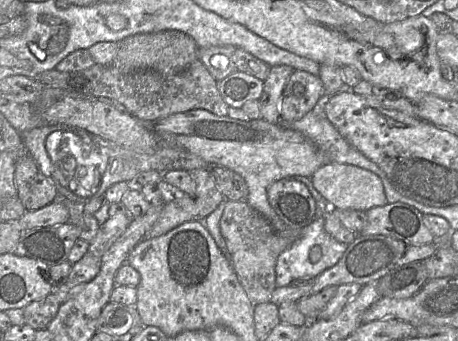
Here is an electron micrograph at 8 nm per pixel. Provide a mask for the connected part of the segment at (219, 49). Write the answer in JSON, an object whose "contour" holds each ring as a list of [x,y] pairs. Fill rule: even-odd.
{"contour":[[[231,45],[199,48],[198,59],[216,82],[235,72],[244,72],[264,81],[271,70],[267,63]]]}

